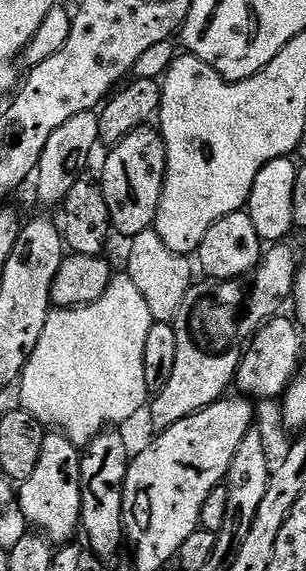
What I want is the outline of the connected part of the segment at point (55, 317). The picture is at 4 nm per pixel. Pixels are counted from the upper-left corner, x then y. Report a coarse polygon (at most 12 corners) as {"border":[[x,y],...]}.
{"border":[[124,272],[51,309],[18,398],[85,448],[148,402],[152,319]]}

